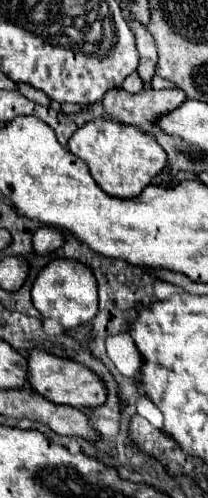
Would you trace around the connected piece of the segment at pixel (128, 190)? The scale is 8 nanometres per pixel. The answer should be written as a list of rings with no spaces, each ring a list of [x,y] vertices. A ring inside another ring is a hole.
[[[92,120],[80,126],[70,142],[68,150],[88,164],[88,170],[96,184],[110,196],[116,198],[134,198],[138,196],[154,176],[158,176],[166,166],[166,152],[154,140],[154,136],[140,132],[134,126],[116,122],[116,120]]]

